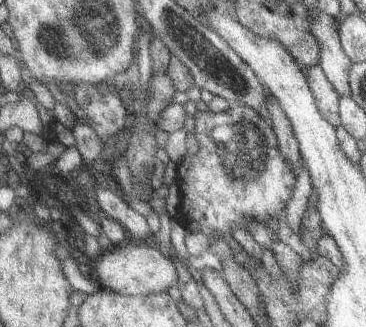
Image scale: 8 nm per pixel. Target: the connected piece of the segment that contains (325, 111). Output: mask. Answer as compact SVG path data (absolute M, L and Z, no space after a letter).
M316 64L309 69L305 70L307 76L307 83L309 85L314 99L316 99L316 107L320 111L320 115L333 125L334 127L339 125L339 95L334 91L334 87L324 71Z

